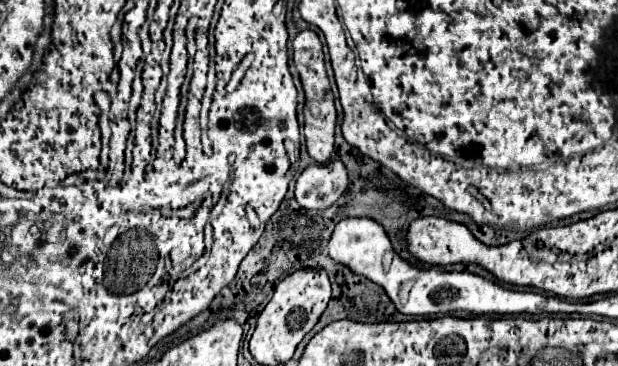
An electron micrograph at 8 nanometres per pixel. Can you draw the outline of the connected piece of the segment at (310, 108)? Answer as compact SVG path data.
M312 30L300 32L294 42L294 66L300 74L302 88L304 88L304 136L306 136L306 148L308 154L316 162L328 162L334 150L334 124L336 124L336 108L334 108L334 96L330 90L330 82L324 68L324 52L322 44Z

